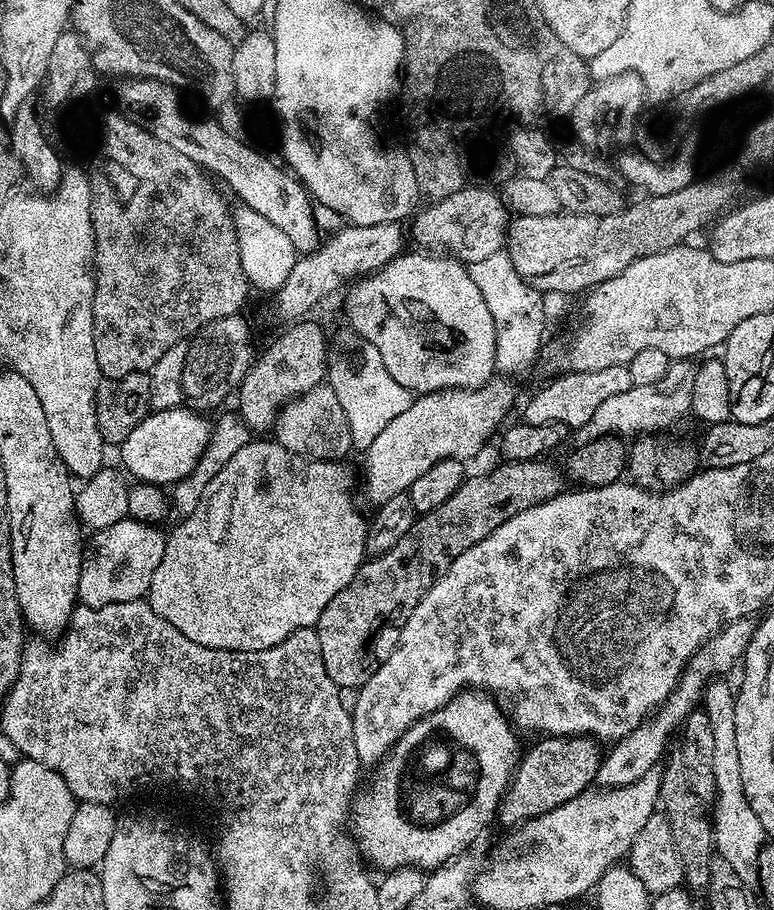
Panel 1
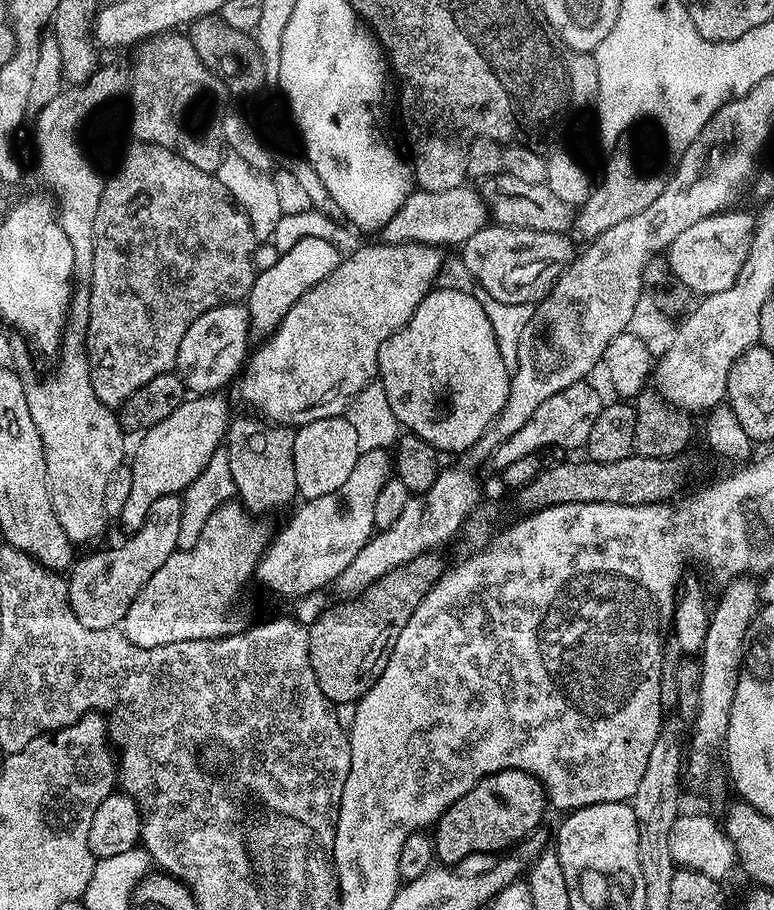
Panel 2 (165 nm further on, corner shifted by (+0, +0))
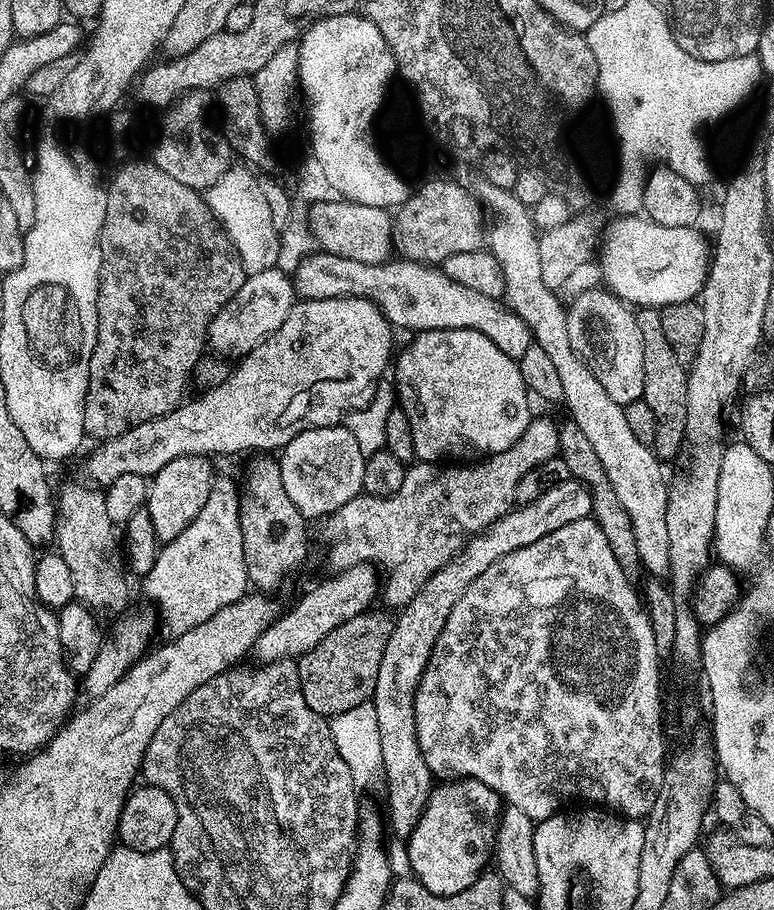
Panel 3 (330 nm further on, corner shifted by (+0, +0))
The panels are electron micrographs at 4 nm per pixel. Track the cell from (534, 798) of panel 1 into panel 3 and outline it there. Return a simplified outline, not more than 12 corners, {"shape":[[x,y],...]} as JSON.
{"shape":[[437,783],[406,840],[430,894],[462,894],[489,867],[500,795]]}

